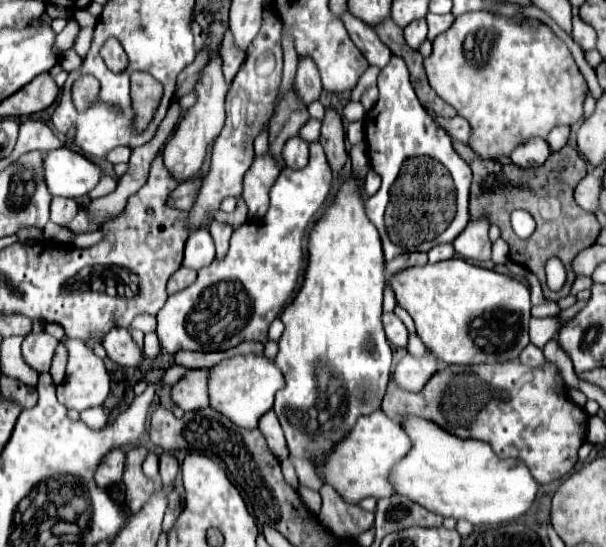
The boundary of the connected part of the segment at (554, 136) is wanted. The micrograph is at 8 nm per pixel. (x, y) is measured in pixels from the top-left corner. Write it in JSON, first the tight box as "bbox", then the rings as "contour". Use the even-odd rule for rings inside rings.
{"bbox":[547,126,571,152],"contour":[[[557,126],[557,128],[553,128],[553,130],[549,132],[549,136],[547,136],[547,142],[549,142],[551,150],[553,150],[553,152],[559,152],[561,146],[567,146],[569,134],[571,134],[571,128],[569,128],[569,126]]]}

